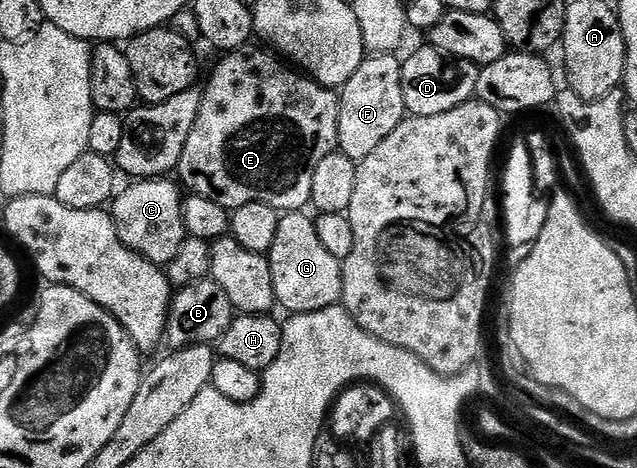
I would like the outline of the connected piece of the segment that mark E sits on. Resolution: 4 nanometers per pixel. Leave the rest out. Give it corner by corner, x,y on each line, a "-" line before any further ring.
253,47
224,53
214,66
209,85
201,92
199,114
195,126
191,126
191,134
187,134
187,146
183,146
183,158
179,158
175,172
181,175
180,183
186,189
189,187
192,195
211,198
211,202
219,202
219,206
230,210
251,202
263,202
281,214
299,212
311,201
315,166
319,166
327,154
338,151
341,102
334,89
325,88
294,70
272,51

